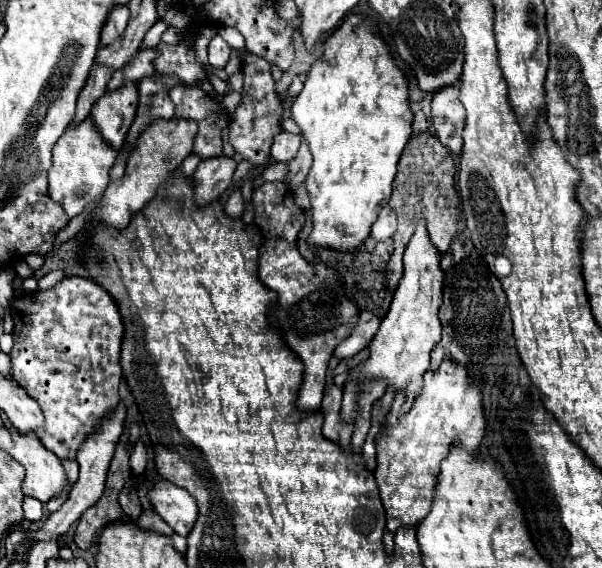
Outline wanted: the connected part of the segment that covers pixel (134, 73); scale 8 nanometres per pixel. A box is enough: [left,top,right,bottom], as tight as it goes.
[108,47,158,91]

